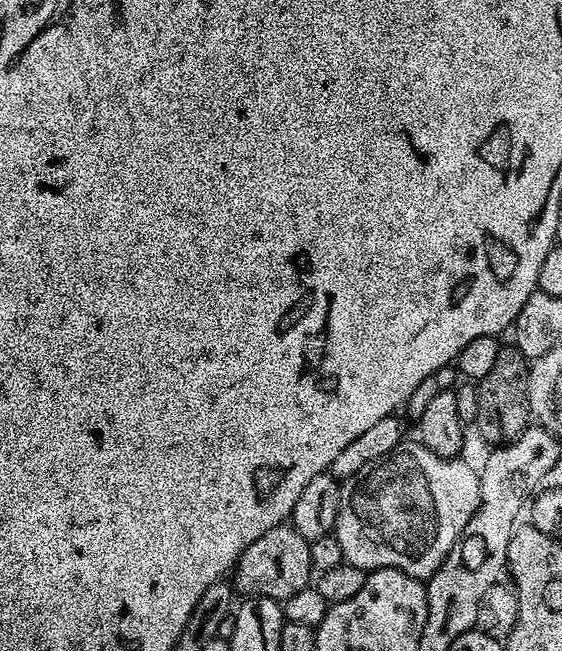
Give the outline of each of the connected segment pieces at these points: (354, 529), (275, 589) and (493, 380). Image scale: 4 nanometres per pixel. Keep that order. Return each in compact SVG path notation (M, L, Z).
M402 442L393 452L386 454L382 458L378 458L374 462L370 462L366 466L362 466L362 470L358 470L355 478L347 481L340 490L340 509L338 510L338 522L334 529L334 535L337 542L342 546L342 554L347 563L358 566L365 570L375 570L378 568L397 568L406 574L417 578L427 578L436 573L442 561L446 558L446 554L450 549L456 547L456 539L462 534L462 530L470 522L470 518L475 514L477 506L480 505L480 477L477 469L471 468L464 461L464 458L449 458L439 456L430 451L424 444L419 442Z
M287 523L274 526L266 530L266 534L258 538L258 542L250 542L250 546L246 546L236 563L235 576L234 588L237 593L244 592L245 597L265 596L282 602L290 598L290 594L298 594L298 590L309 587L314 576L312 545Z
M501 346L498 359L486 378L478 381L478 414L474 425L475 431L480 431L482 439L488 446L509 444L511 440L524 432L530 424L530 409L528 407L528 370L530 361L518 351L515 346Z

